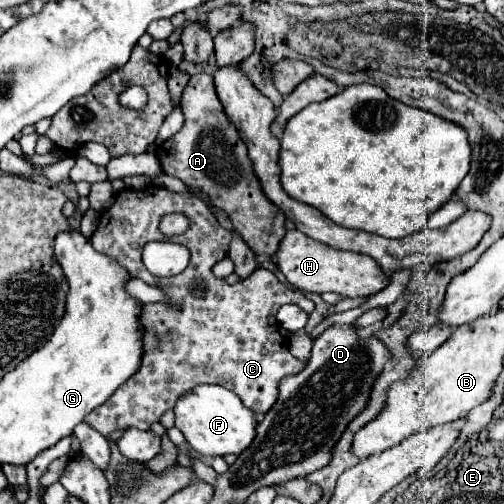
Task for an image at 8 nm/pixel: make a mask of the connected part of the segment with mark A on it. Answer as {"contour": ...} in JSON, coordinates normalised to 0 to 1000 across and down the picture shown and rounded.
{"contour":[[[399,143],[379,151],[359,190],[359,218],[363,254],[312,294],[319,337],[407,385],[415,393],[415,413],[423,421],[446,421],[462,456],[506,504],[542,508],[569,460],[565,425],[526,389],[518,361],[510,361],[502,321],[490,310],[490,290],[478,278],[474,258],[446,230],[419,147]]]}

